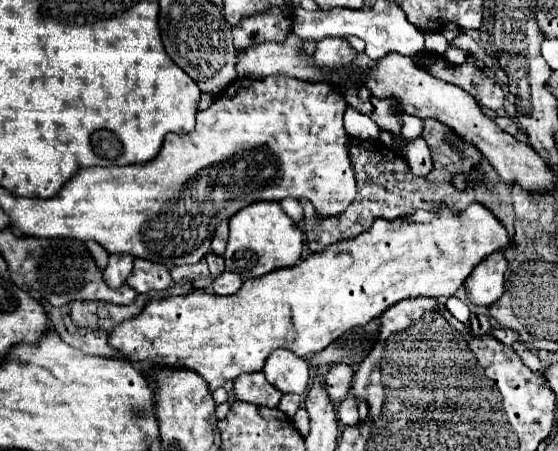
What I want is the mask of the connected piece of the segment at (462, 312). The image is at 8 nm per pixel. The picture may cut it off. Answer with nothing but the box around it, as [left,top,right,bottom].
[445,297,469,323]

